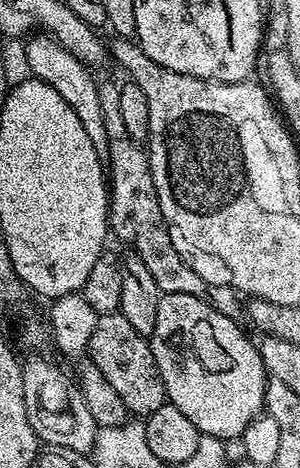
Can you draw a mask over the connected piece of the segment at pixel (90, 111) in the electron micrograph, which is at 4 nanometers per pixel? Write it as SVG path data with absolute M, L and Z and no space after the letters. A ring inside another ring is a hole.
M44 32L34 33L25 44L25 62L29 65L28 73L41 82L51 84L51 88L55 88L55 92L59 92L59 96L63 96L63 100L71 104L75 116L79 116L79 124L83 124L83 130L87 132L87 136L91 136L91 144L98 158L108 159L107 124L101 107L101 87L98 79L93 79L94 71L83 65L75 56L71 56L71 52L63 48L63 44L59 44Z

